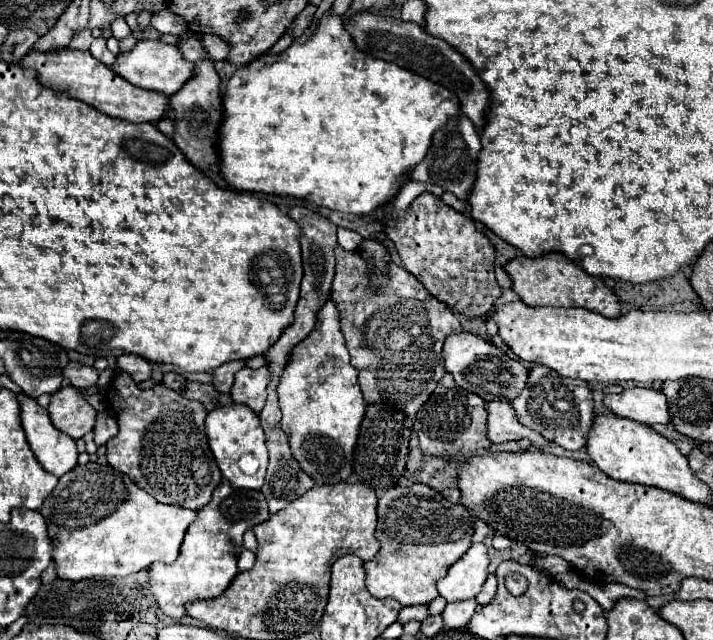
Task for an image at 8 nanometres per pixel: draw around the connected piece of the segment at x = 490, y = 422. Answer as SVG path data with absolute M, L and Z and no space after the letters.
M503 400L485 402L485 410L487 410L487 438L493 444L519 440L519 438L529 438L539 448L545 448L549 444L537 432L517 422L517 416L513 414L509 402L503 402Z

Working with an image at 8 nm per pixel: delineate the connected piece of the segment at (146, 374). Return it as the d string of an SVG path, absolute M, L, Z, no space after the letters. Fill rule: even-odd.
M125 354L125 356L119 356L117 358L117 368L127 372L137 384L139 382L145 382L151 378L151 372L149 372L149 360L137 356L137 354Z

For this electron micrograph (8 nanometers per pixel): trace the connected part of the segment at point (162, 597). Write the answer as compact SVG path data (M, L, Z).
M223 480L221 486L217 486L213 492L211 502L197 512L195 522L187 528L179 558L173 564L151 566L151 592L157 598L159 608L171 618L183 618L185 604L189 600L209 600L225 592L239 574L237 556L243 534L267 520L267 500L259 490L237 490L231 488L227 480Z

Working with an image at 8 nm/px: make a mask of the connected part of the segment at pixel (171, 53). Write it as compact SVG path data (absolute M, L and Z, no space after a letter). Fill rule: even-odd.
M139 40L129 52L117 54L111 70L135 86L157 90L165 96L173 96L193 76L193 64L185 62L181 58L181 52L175 50L175 46L163 44L161 40Z

